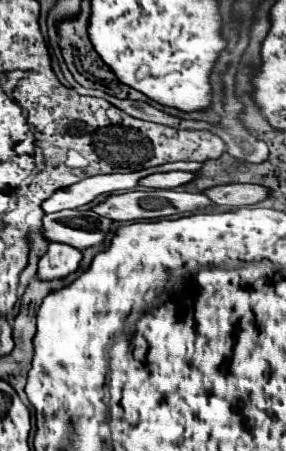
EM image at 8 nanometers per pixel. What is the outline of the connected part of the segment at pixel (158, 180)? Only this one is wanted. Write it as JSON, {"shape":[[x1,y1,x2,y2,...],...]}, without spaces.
{"shape":[[166,172,166,174,150,174,144,176,138,184,146,188,176,188,194,178,192,172]]}

